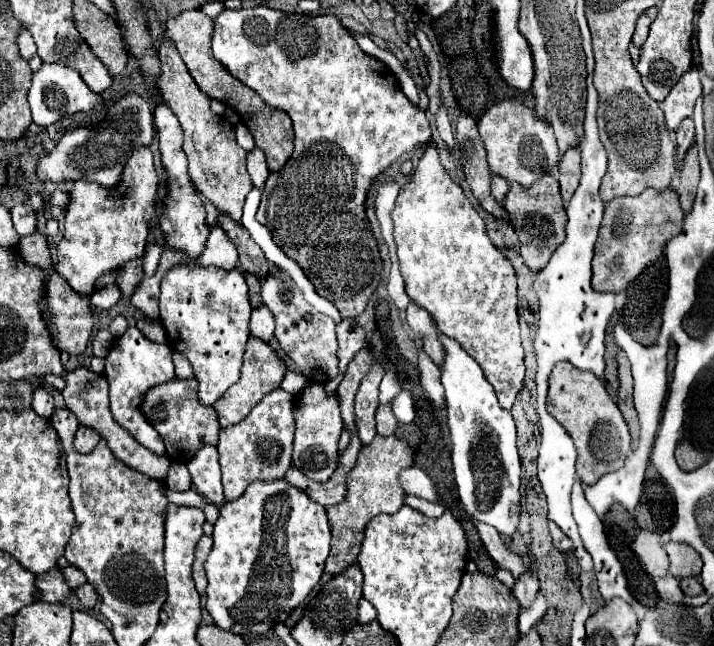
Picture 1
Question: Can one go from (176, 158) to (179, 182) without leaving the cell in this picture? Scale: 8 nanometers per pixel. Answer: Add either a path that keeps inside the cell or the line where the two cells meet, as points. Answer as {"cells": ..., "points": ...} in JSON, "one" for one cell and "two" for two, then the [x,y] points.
{"cells":"one","points":[[177,170]]}

